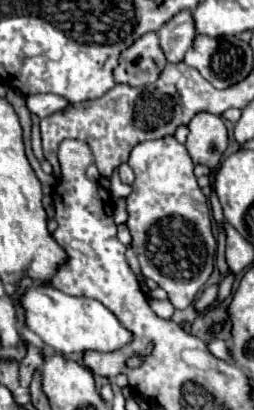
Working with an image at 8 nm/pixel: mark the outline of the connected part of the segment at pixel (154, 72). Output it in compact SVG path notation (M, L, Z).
M148 32L122 52L118 68L114 70L114 78L118 84L128 86L152 84L158 80L166 62L168 60L160 48L158 34Z

